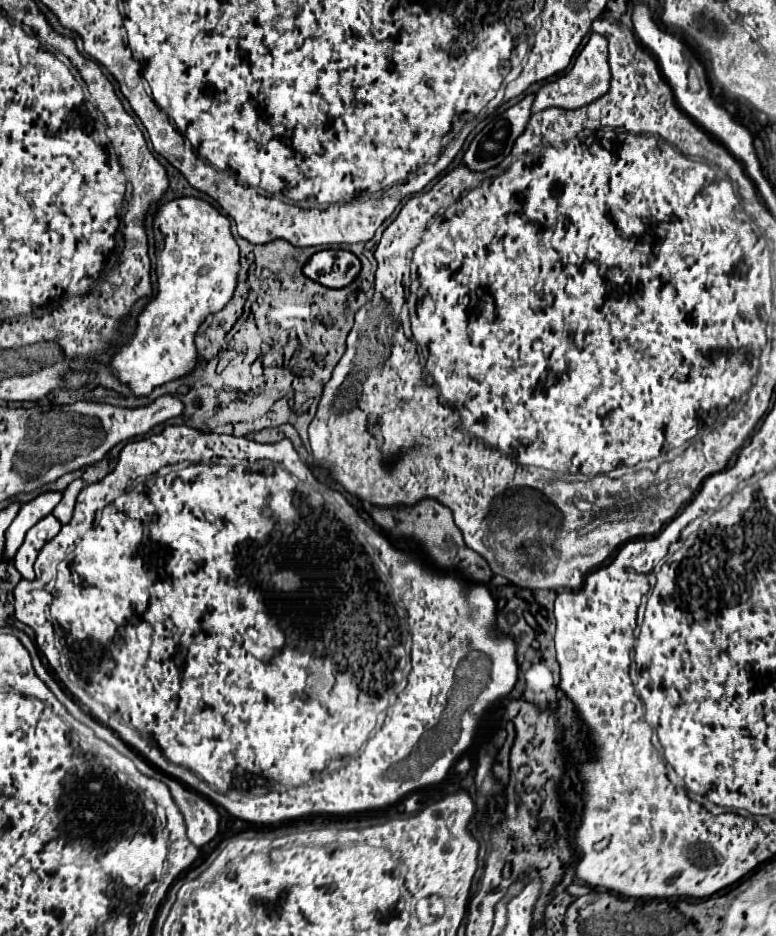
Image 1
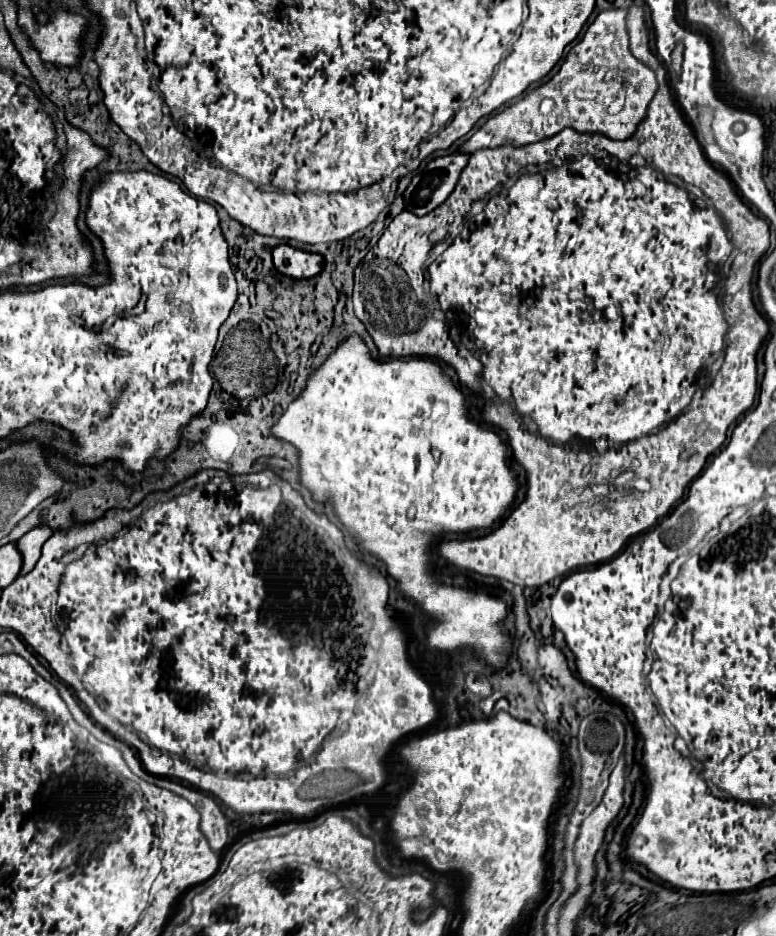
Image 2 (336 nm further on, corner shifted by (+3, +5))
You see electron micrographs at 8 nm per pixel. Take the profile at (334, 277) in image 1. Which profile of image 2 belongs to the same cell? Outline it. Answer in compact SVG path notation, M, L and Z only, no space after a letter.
M287 244L277 246L273 250L273 262L281 274L295 278L295 280L317 276L325 264L321 254L303 252L303 250L297 250L293 246L287 246Z

